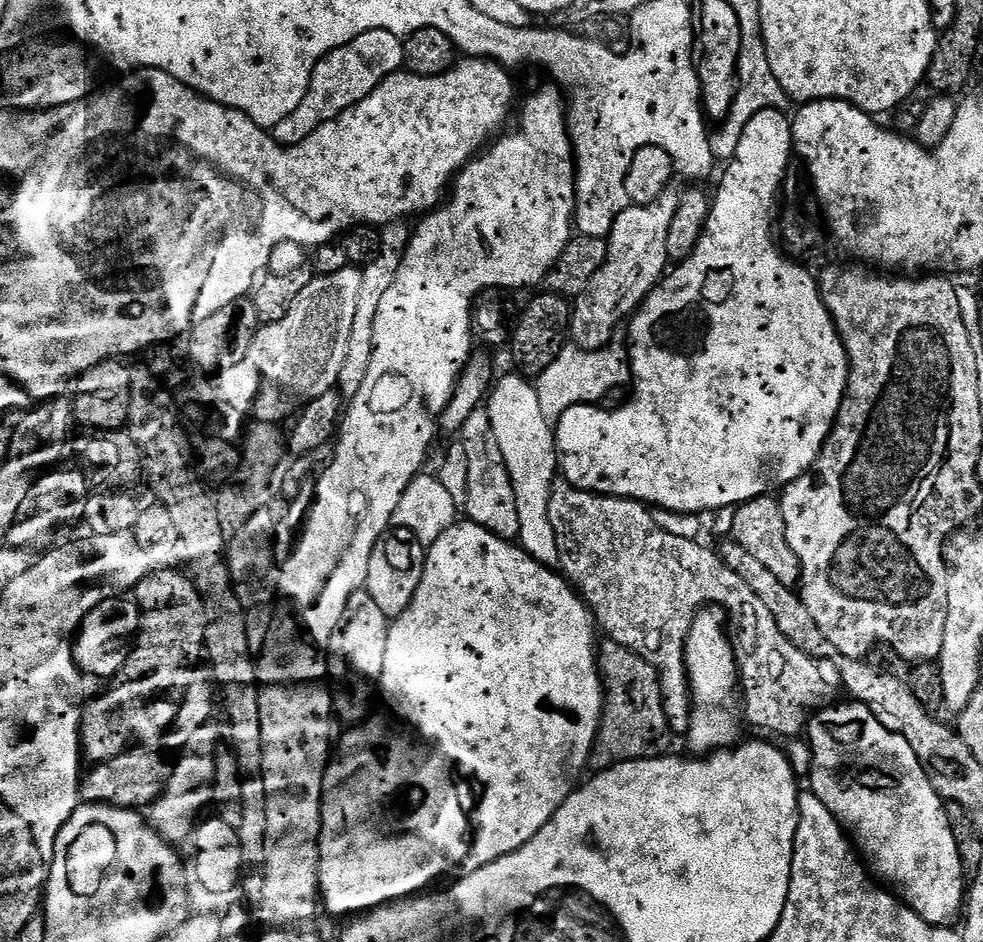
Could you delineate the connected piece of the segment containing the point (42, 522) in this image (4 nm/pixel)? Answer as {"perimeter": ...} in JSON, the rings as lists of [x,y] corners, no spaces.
{"perimeter":[[[64,467],[47,471],[30,490],[30,494],[23,499],[17,517],[14,518],[14,524],[10,527],[7,547],[39,549],[39,544],[51,542],[55,532],[60,532],[71,524],[79,525],[83,521],[86,502],[90,495],[89,486],[84,480],[83,472],[75,467]]]}

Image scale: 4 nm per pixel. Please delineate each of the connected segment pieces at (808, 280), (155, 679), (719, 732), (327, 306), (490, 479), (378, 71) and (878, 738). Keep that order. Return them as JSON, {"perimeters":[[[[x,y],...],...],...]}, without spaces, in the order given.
{"perimeters":[[[[767,108],[754,114],[754,118],[750,118],[750,122],[746,122],[742,130],[738,150],[732,153],[732,159],[725,167],[729,168],[720,180],[720,189],[716,196],[714,192],[712,212],[708,215],[708,225],[704,228],[703,238],[688,255],[687,260],[677,263],[661,279],[631,317],[632,342],[630,338],[627,351],[631,375],[634,377],[634,384],[636,382],[636,393],[633,394],[632,401],[617,412],[607,412],[602,408],[604,406],[597,406],[595,403],[578,404],[562,415],[561,420],[554,426],[559,471],[563,479],[569,480],[575,488],[597,492],[600,496],[638,500],[653,509],[665,508],[671,512],[705,514],[704,512],[712,512],[715,508],[735,509],[748,500],[776,490],[772,488],[783,489],[790,482],[812,471],[820,451],[824,449],[824,444],[832,433],[832,427],[836,424],[836,416],[844,401],[844,391],[848,388],[848,352],[840,341],[832,315],[822,302],[817,277],[811,276],[804,269],[807,267],[803,263],[789,258],[782,251],[781,245],[772,241],[774,217],[778,212],[778,201],[782,196],[784,178],[790,171],[788,163],[791,160],[794,160],[792,120],[777,108]]],[[[160,566],[143,576],[134,589],[134,599],[140,606],[140,630],[128,653],[128,661],[122,666],[119,675],[125,678],[116,684],[105,696],[100,696],[87,705],[82,725],[82,752],[92,759],[93,765],[113,760],[123,755],[137,740],[137,745],[152,746],[163,741],[165,732],[178,714],[184,692],[190,686],[196,669],[202,660],[204,631],[206,630],[206,610],[202,594],[196,589],[196,581],[191,575],[183,576],[172,566]]],[[[705,606],[694,618],[686,642],[684,661],[688,667],[688,683],[697,708],[692,713],[692,724],[686,739],[696,754],[711,754],[717,750],[731,748],[741,739],[739,715],[731,712],[738,704],[740,667],[736,664],[736,649],[726,631],[726,616],[719,607]]],[[[340,266],[329,276],[313,278],[298,302],[290,306],[290,314],[282,322],[261,326],[246,358],[219,373],[218,392],[223,403],[253,421],[284,422],[287,416],[295,417],[304,405],[314,402],[314,398],[333,391],[350,350],[363,276],[359,267]]],[[[478,407],[474,414],[470,414],[462,429],[462,443],[466,450],[466,459],[470,461],[470,486],[466,502],[462,505],[463,511],[468,511],[467,519],[490,530],[498,538],[515,541],[520,534],[518,502],[514,498],[512,479],[506,470],[506,462],[502,458],[502,450],[492,429],[487,407]]],[[[370,30],[354,38],[354,42],[346,42],[346,46],[316,63],[306,98],[302,98],[298,110],[290,114],[290,118],[282,118],[282,122],[271,129],[273,138],[285,146],[302,143],[318,130],[318,126],[337,120],[343,112],[366,99],[387,76],[396,75],[404,67],[404,40],[390,34],[390,30]]],[[[847,703],[836,704],[833,708],[828,708],[829,706],[821,707],[809,719],[806,729],[806,740],[812,747],[812,768],[810,773],[812,784],[810,784],[810,790],[815,796],[824,800],[826,810],[830,810],[830,814],[836,816],[836,820],[841,828],[847,830],[854,837],[855,847],[862,850],[862,856],[866,861],[867,867],[885,885],[893,884],[893,886],[888,886],[891,886],[893,889],[900,888],[898,896],[903,903],[907,904],[912,911],[917,912],[928,924],[937,926],[951,925],[953,923],[951,920],[956,915],[958,915],[957,917],[961,915],[962,909],[966,904],[966,877],[962,870],[962,862],[958,858],[958,846],[954,842],[954,834],[950,834],[950,822],[944,809],[945,801],[941,800],[940,795],[934,790],[926,770],[918,762],[918,754],[914,754],[914,750],[910,750],[910,742],[906,742],[906,738],[902,738],[898,733],[886,730],[886,726],[882,726],[882,722],[878,722],[878,718],[874,718],[874,714],[870,714],[870,710],[864,704]]]]}

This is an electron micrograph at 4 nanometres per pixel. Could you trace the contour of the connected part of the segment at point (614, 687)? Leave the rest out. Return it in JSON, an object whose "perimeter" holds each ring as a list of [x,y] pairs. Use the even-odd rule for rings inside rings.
{"perimeter":[[[607,638],[599,641],[598,663],[600,678],[604,681],[604,712],[600,715],[600,729],[597,730],[596,742],[592,745],[591,767],[603,770],[613,768],[616,764],[624,764],[627,760],[650,760],[665,755],[671,749],[668,747],[672,744],[674,733],[666,718],[664,691],[656,668],[650,666],[646,658],[634,654],[634,650]]]}

